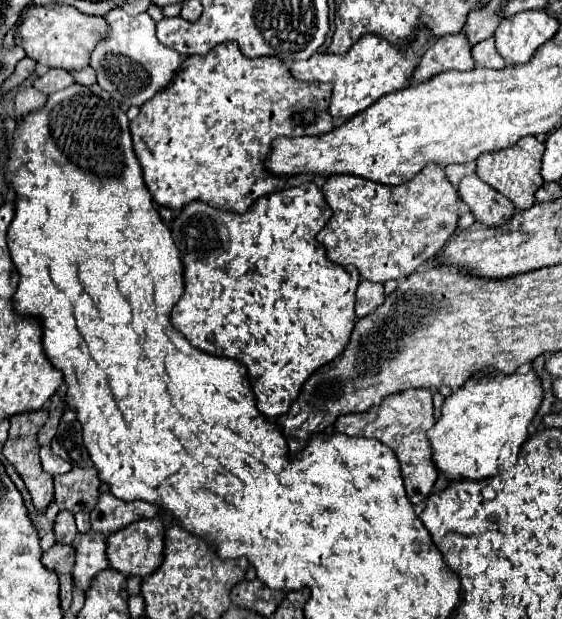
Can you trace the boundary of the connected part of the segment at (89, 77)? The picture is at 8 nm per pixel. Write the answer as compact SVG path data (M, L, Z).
M87 68L87 70L81 70L81 72L71 72L71 74L83 86L91 86L91 84L97 82L97 74L95 74L93 68Z

